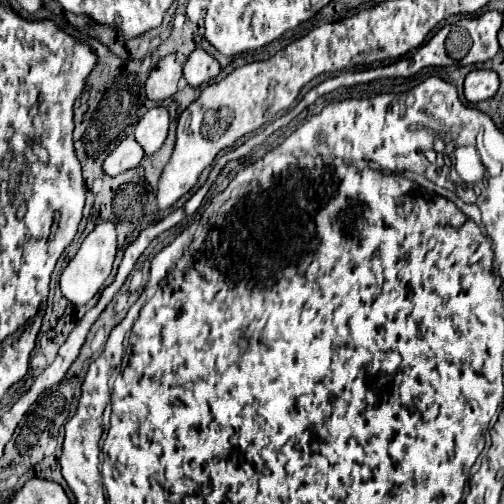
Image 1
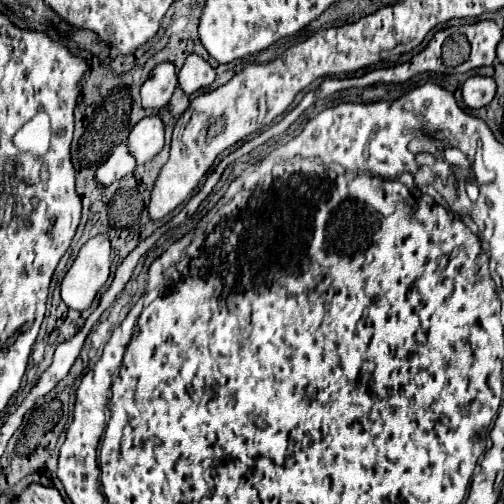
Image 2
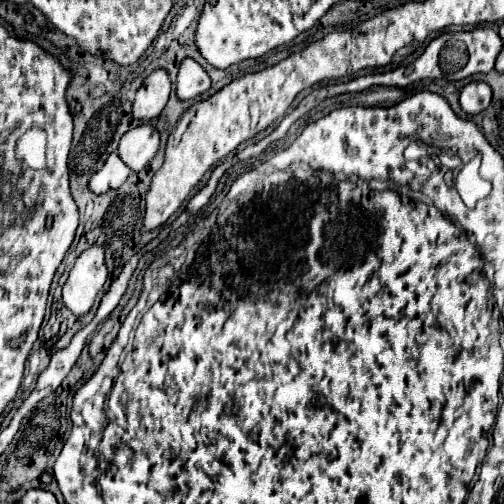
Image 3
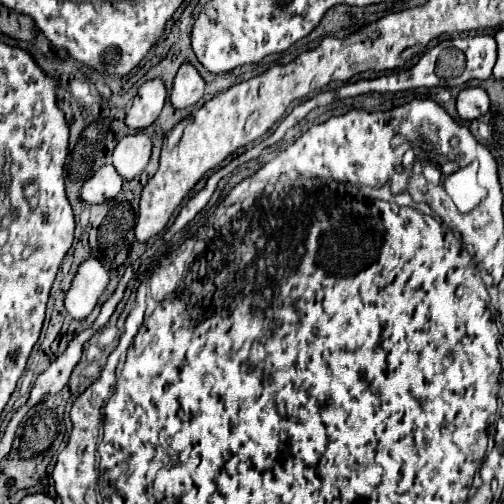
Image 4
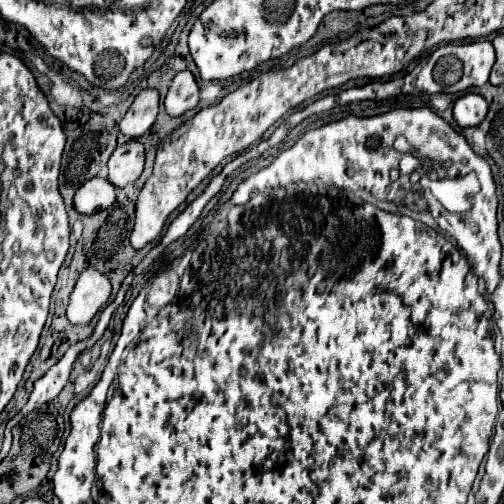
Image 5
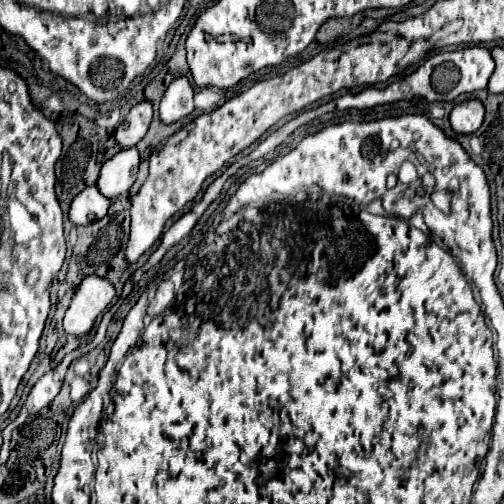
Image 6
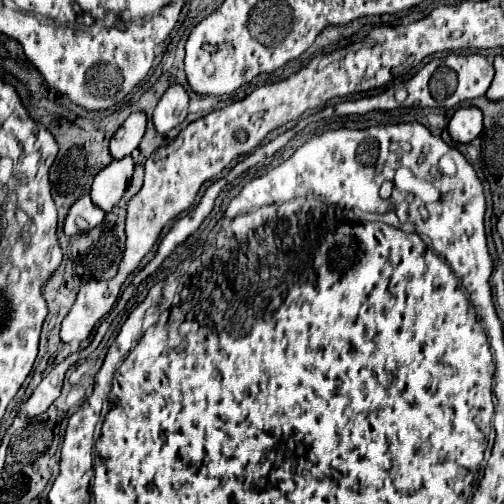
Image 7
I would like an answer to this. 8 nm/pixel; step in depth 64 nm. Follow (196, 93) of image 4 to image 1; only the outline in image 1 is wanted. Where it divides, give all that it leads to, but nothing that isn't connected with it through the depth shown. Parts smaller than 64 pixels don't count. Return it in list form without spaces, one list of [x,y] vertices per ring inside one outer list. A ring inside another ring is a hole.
[[[200,46],[188,56],[186,64],[184,64],[184,78],[190,86],[204,86],[208,84],[212,78],[216,78],[220,74],[220,62],[210,56],[206,50],[202,50]]]

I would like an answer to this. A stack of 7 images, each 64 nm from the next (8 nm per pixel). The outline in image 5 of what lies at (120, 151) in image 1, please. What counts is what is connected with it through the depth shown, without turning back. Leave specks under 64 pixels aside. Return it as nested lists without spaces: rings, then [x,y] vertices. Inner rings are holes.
[[[98,174],[92,180],[84,182],[74,196],[76,210],[84,214],[104,210],[114,202],[116,202],[116,186],[104,174]]]

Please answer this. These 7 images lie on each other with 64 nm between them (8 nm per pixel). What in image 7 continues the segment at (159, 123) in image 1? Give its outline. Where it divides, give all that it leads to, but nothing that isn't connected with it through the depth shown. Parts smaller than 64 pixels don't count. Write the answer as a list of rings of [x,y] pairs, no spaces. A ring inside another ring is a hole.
[[[132,156],[112,160],[106,168],[102,168],[96,174],[92,190],[90,190],[92,200],[96,200],[96,204],[100,204],[100,208],[106,208],[106,212],[110,212],[120,202],[126,188],[130,186],[132,174],[134,174]]]

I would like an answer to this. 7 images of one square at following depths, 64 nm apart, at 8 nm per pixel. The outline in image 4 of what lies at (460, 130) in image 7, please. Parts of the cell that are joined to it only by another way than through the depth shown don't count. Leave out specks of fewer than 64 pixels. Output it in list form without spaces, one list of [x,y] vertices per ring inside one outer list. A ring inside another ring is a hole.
[[[464,88],[458,94],[458,114],[462,120],[474,120],[480,118],[490,108],[490,98],[484,92],[484,88]]]

